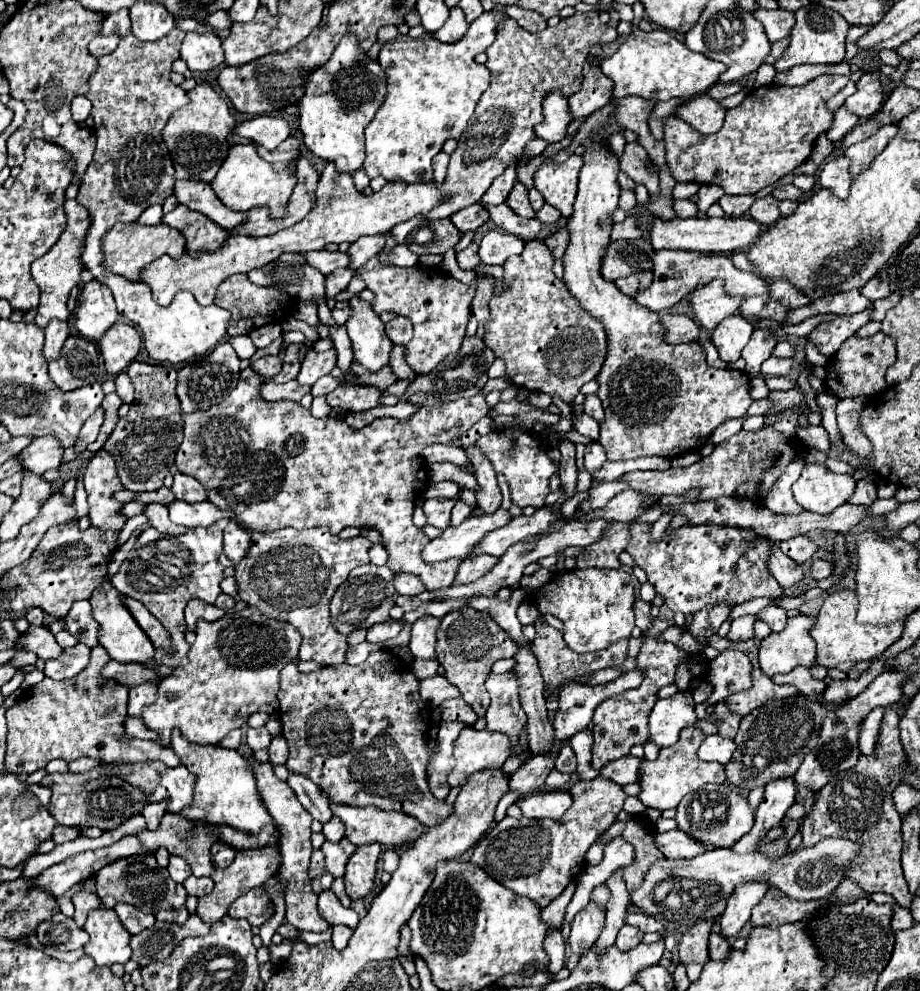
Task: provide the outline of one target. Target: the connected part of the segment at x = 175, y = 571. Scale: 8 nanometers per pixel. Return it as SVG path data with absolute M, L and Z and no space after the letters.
M219 520L217 524L213 524L211 528L191 528L187 534L183 536L169 536L169 534L161 534L157 532L155 528L147 528L139 540L135 542L135 548L129 552L127 560L121 564L119 572L113 576L111 584L121 592L121 594L127 594L127 596L133 596L135 600L143 602L145 608L163 624L163 628L169 632L171 636L171 650L173 652L167 652L163 648L157 648L155 650L155 662L157 664L165 664L169 666L171 670L179 668L185 658L187 658L187 652L189 652L189 644L185 642L185 620L183 620L183 610L187 606L189 600L193 598L199 598L203 602L215 602L215 598L221 594L221 588L219 588L219 582L223 580L223 566L217 562L217 558L221 556L223 552L223 528L229 520Z

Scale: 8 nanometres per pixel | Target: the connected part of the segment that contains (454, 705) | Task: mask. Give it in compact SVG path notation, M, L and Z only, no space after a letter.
M453 698L453 700L445 700L441 706L441 718L447 720L459 720L465 722L469 726L473 726L473 722L477 720L477 714L473 712L473 708L469 708L469 704L465 704L463 698Z

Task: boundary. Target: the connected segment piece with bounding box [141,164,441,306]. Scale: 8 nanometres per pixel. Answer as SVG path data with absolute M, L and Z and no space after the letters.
M327 164L319 178L315 198L317 200L311 212L301 222L297 222L287 230L281 230L273 236L263 236L263 238L247 238L247 236L227 238L217 250L199 252L197 258L189 256L187 252L179 260L161 256L145 268L145 272L141 274L141 282L151 286L153 300L159 306L169 306L173 296L181 290L191 292L201 306L209 306L215 300L217 286L231 274L259 268L275 260L283 252L323 250L325 244L329 242L341 244L341 242L355 242L367 234L385 234L395 224L405 222L417 214L429 212L441 200L441 190L437 188L435 182L433 184L389 184L387 182L379 192L365 196L355 187L351 174L339 172L335 164Z

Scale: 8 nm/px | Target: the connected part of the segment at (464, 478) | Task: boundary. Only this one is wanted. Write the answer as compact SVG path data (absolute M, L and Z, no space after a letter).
M443 462L443 464L431 464L431 480L433 482L441 482L441 480L451 480L457 482L461 486L467 486L475 491L479 488L475 476L467 476L465 472L459 472L459 468L455 464Z

